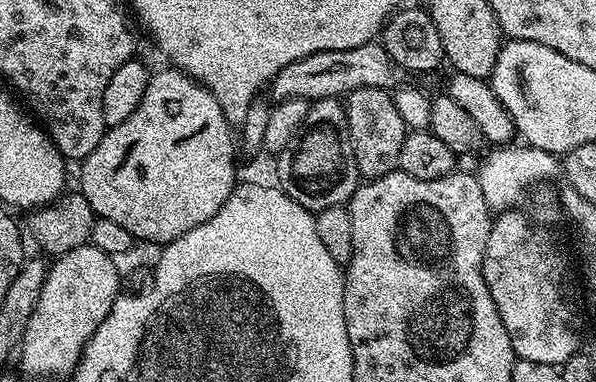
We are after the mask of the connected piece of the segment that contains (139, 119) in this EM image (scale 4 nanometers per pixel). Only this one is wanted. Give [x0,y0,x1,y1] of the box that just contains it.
[80,66,236,246]

